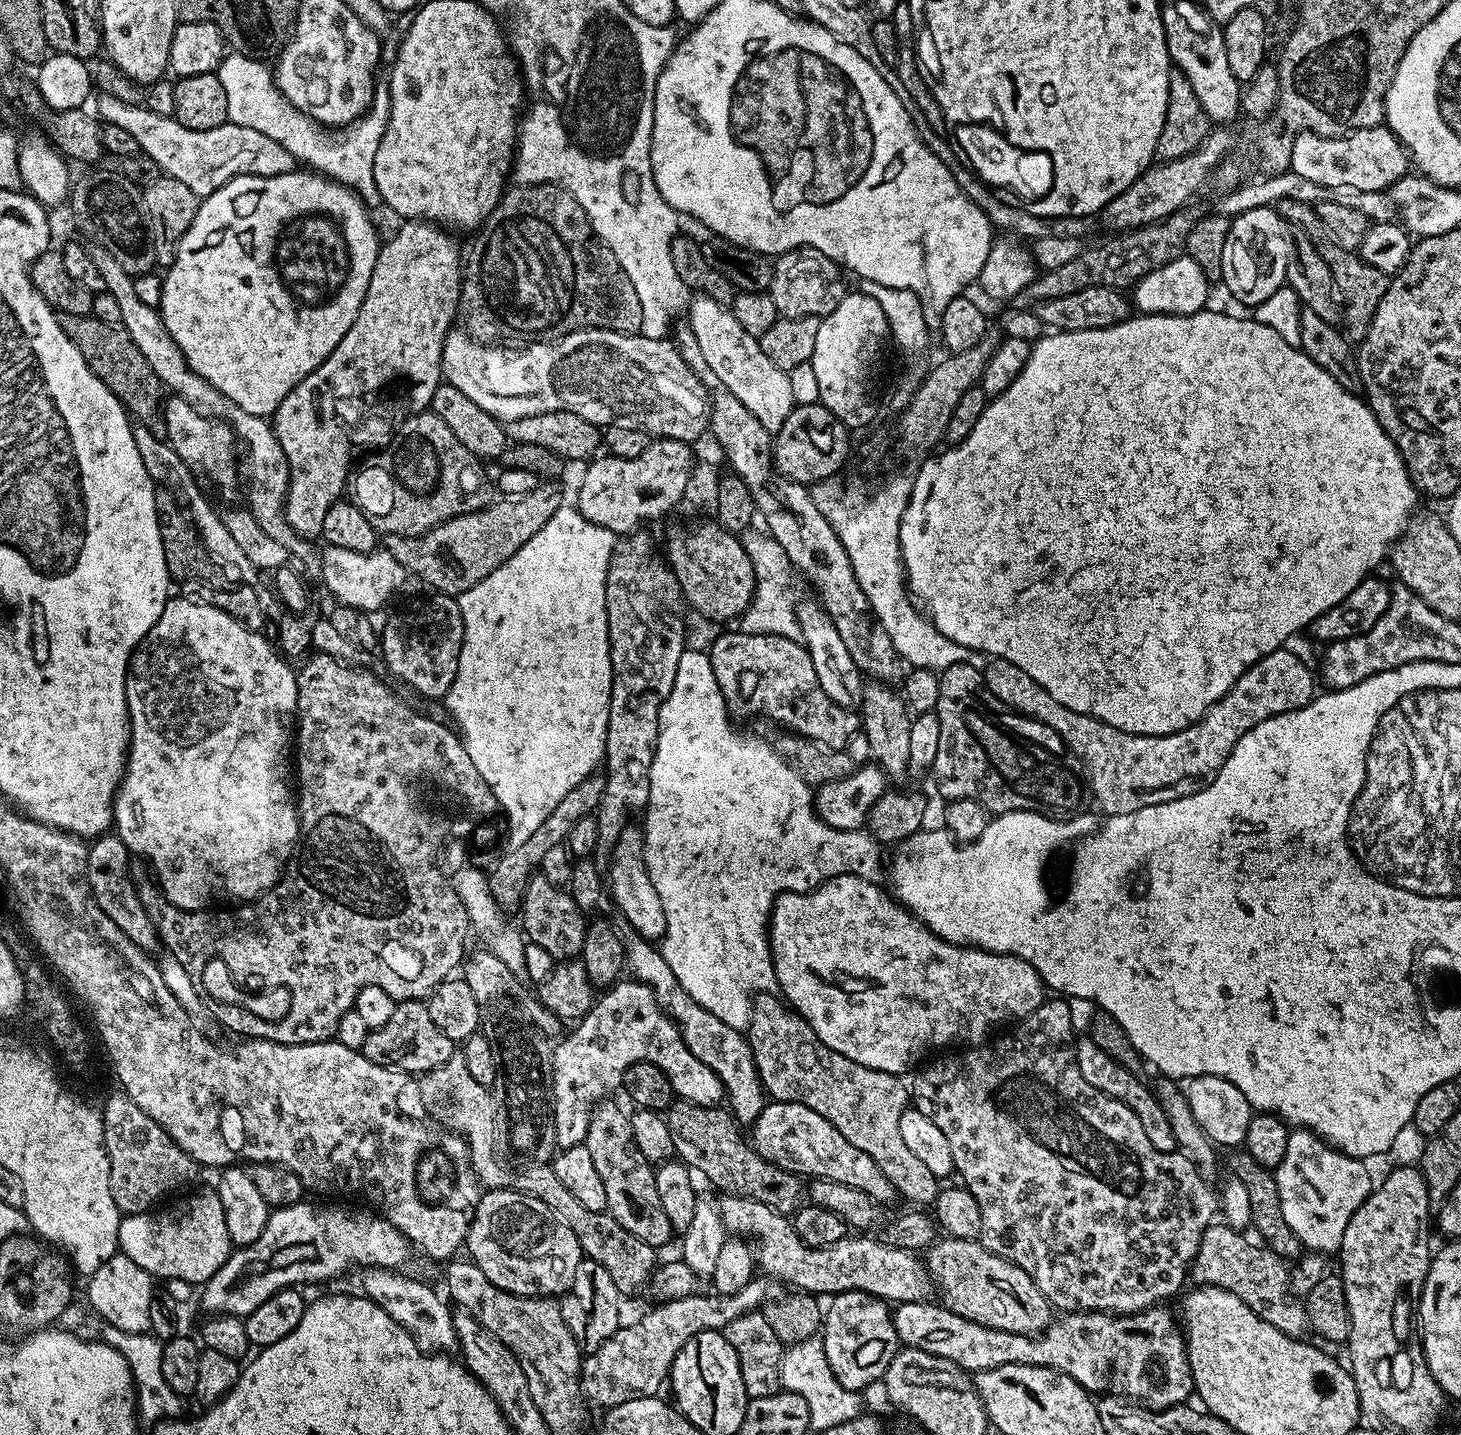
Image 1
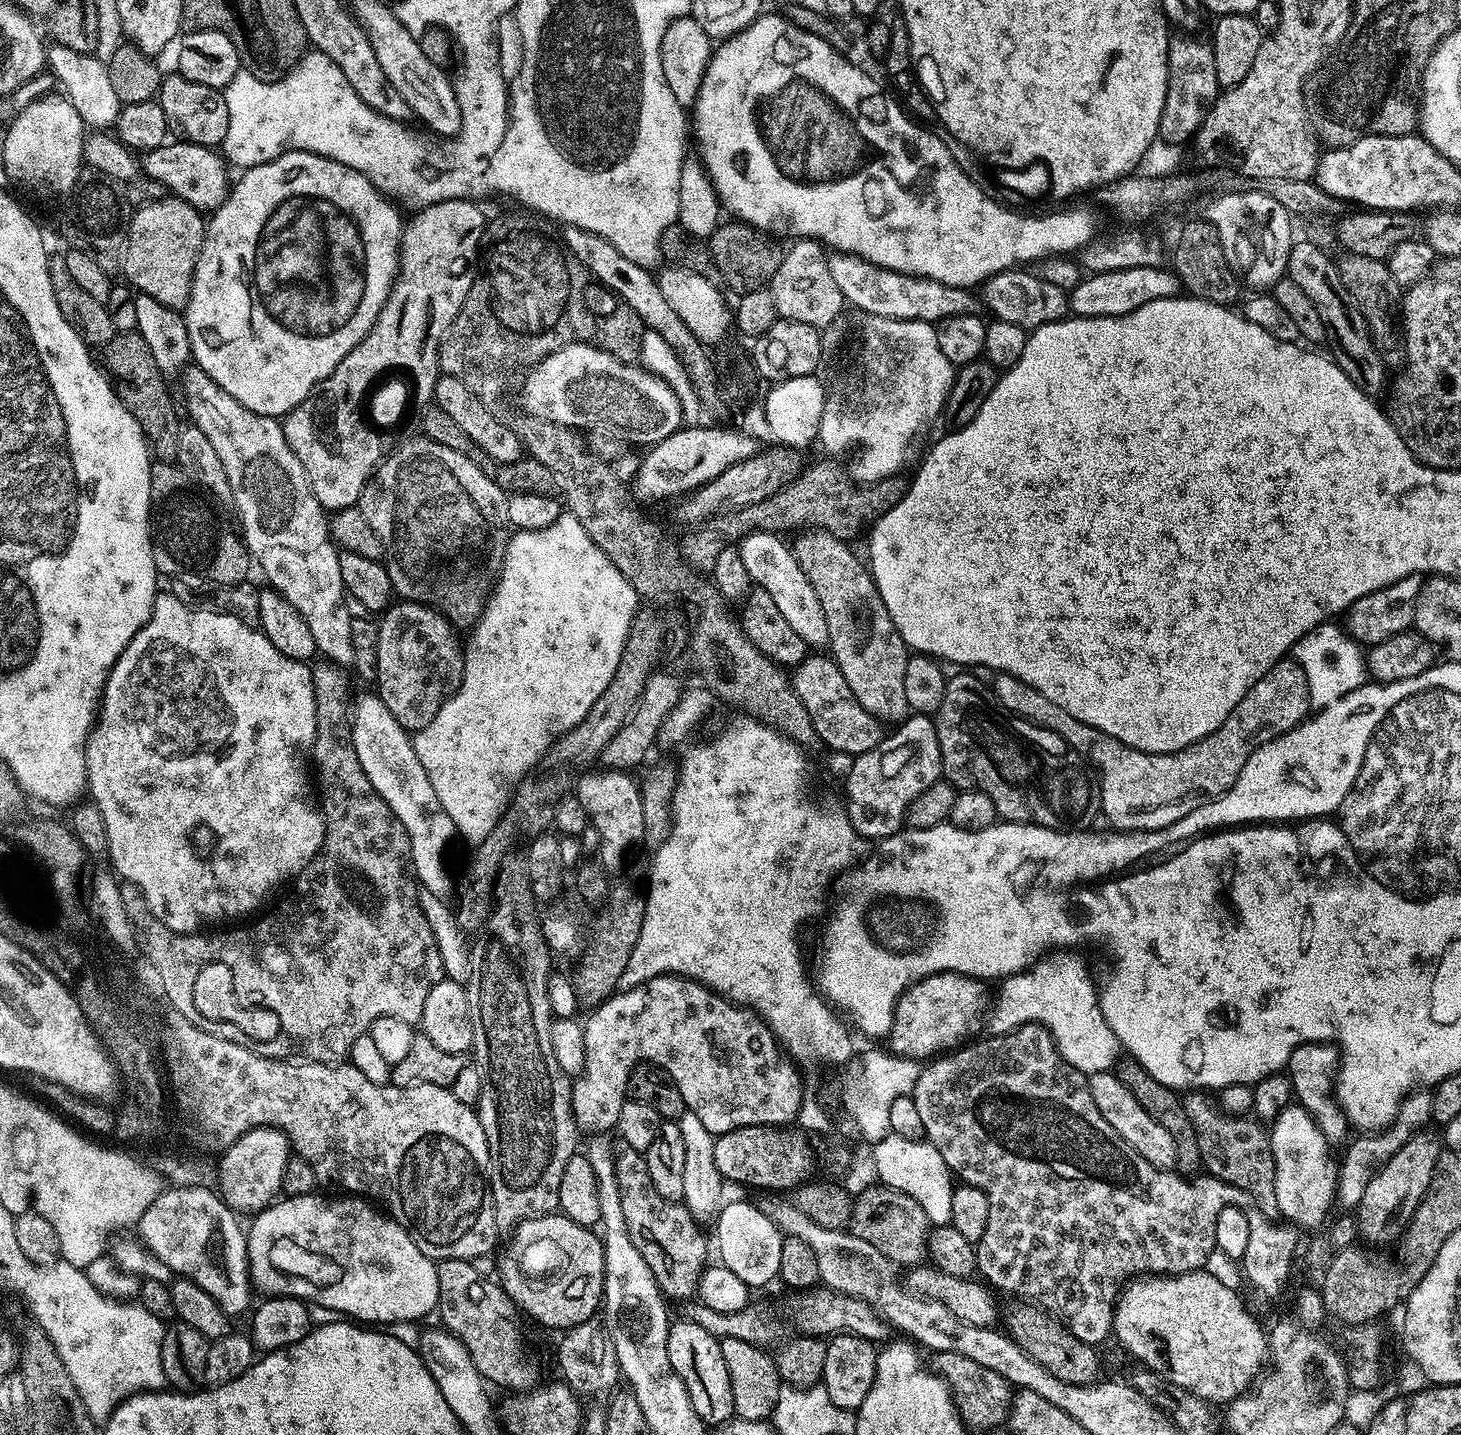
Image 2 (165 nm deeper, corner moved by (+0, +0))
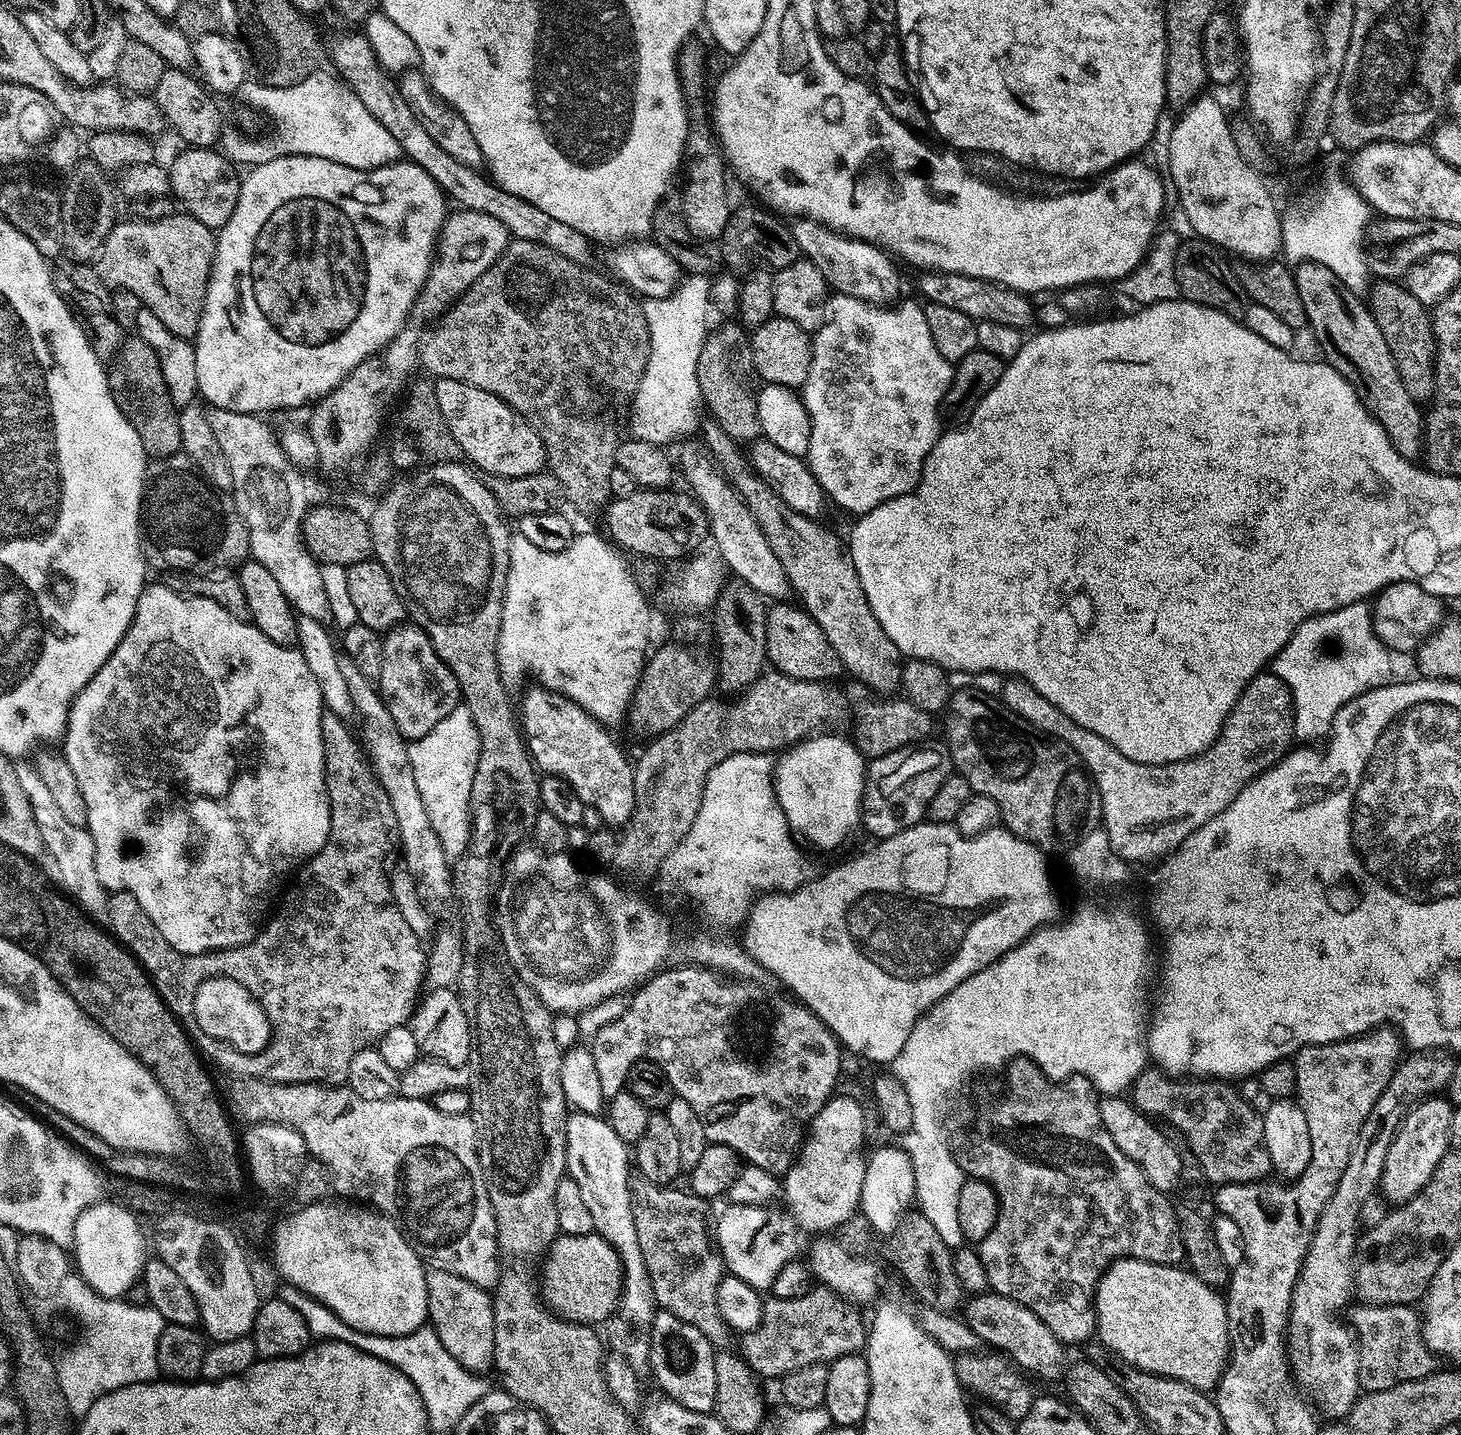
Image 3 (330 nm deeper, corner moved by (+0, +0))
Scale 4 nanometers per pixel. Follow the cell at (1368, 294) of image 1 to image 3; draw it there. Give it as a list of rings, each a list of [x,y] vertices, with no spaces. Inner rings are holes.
[[[1380,282],[1371,289],[1370,307],[1372,316],[1382,330],[1382,338],[1386,338],[1386,346],[1390,346],[1390,354],[1394,358],[1394,366],[1398,366],[1398,378],[1402,378],[1402,386],[1410,398],[1417,402],[1428,402],[1436,394],[1436,342],[1432,329],[1432,317],[1429,309],[1400,282]]]

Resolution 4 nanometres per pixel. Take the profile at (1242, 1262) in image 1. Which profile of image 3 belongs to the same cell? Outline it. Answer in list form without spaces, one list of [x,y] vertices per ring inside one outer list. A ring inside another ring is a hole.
[[[1390,1304],[1383,1310],[1376,1306],[1368,1306],[1365,1312],[1354,1320],[1354,1332],[1358,1337],[1360,1350],[1360,1365],[1358,1366],[1358,1378],[1361,1389],[1365,1393],[1377,1392],[1378,1390],[1390,1390],[1390,1386],[1398,1386],[1407,1380],[1421,1380],[1437,1371],[1438,1357],[1430,1350],[1430,1346],[1424,1340],[1422,1316],[1415,1307],[1406,1304]]]

